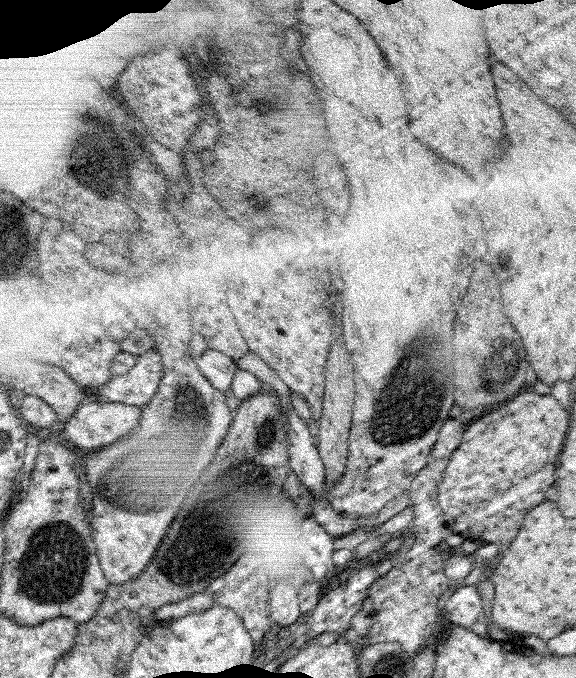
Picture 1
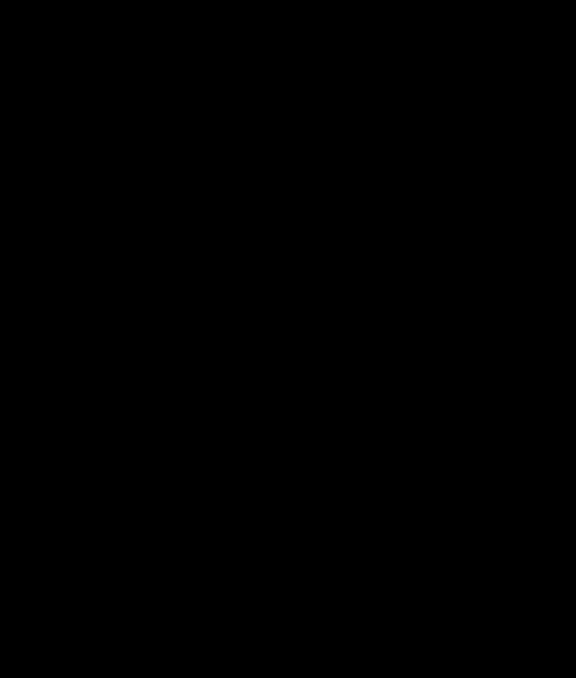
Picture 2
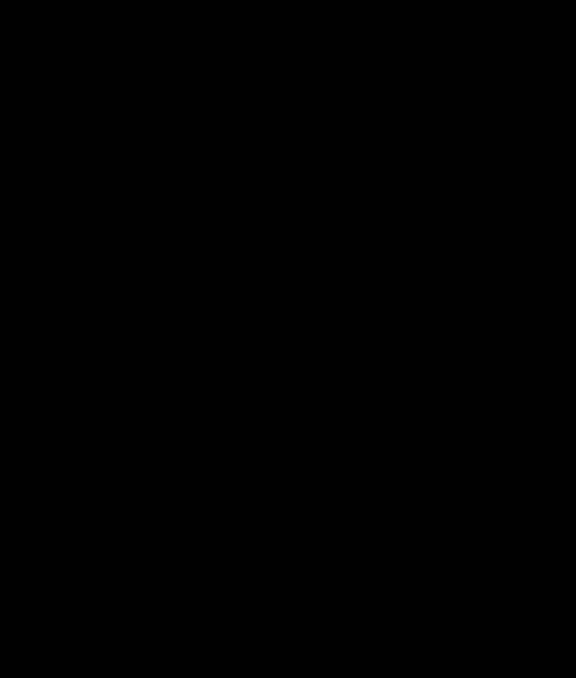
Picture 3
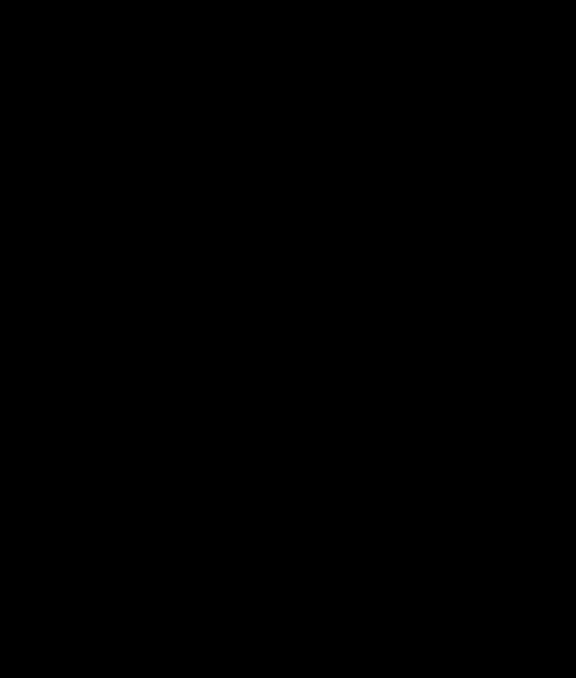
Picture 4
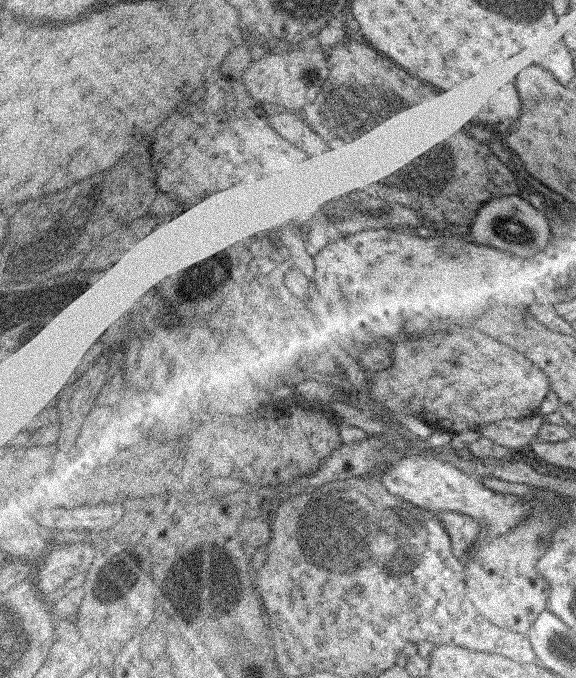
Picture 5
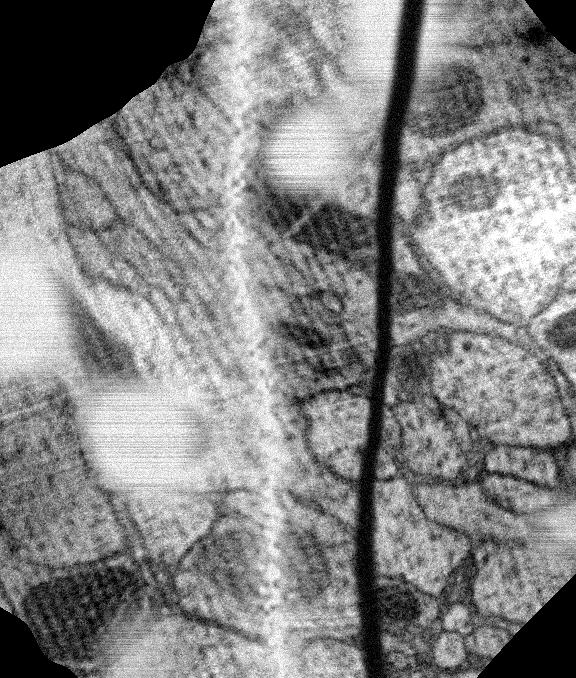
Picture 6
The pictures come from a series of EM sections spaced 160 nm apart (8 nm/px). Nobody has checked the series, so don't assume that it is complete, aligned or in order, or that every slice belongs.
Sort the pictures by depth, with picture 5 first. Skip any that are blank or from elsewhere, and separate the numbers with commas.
5, 6, 1

